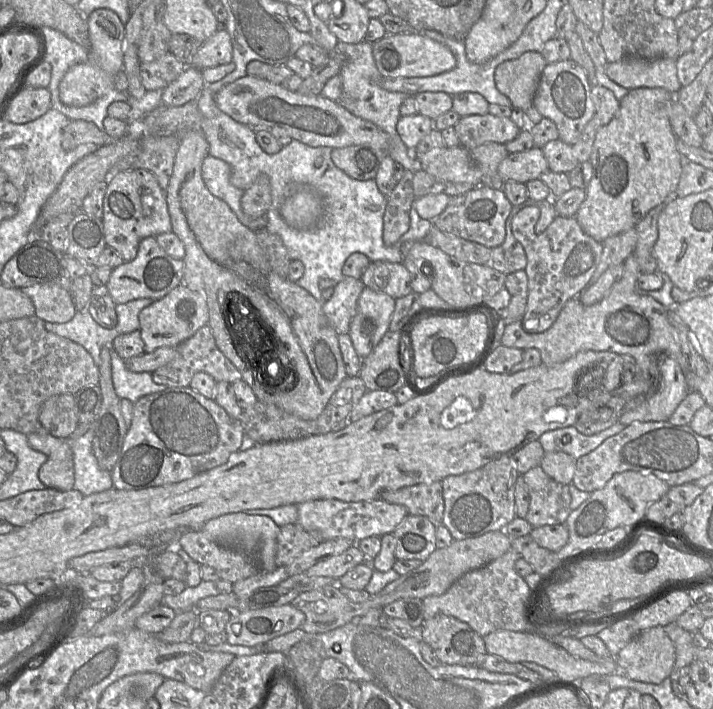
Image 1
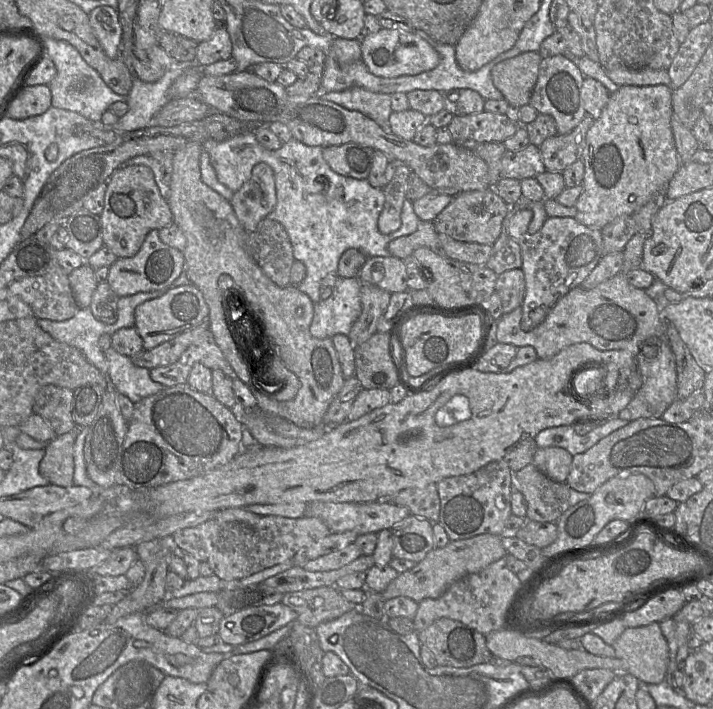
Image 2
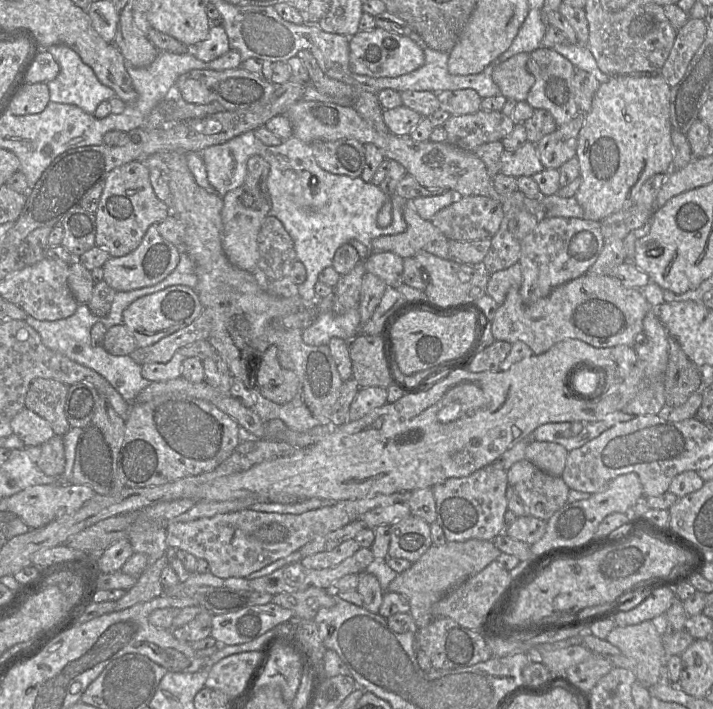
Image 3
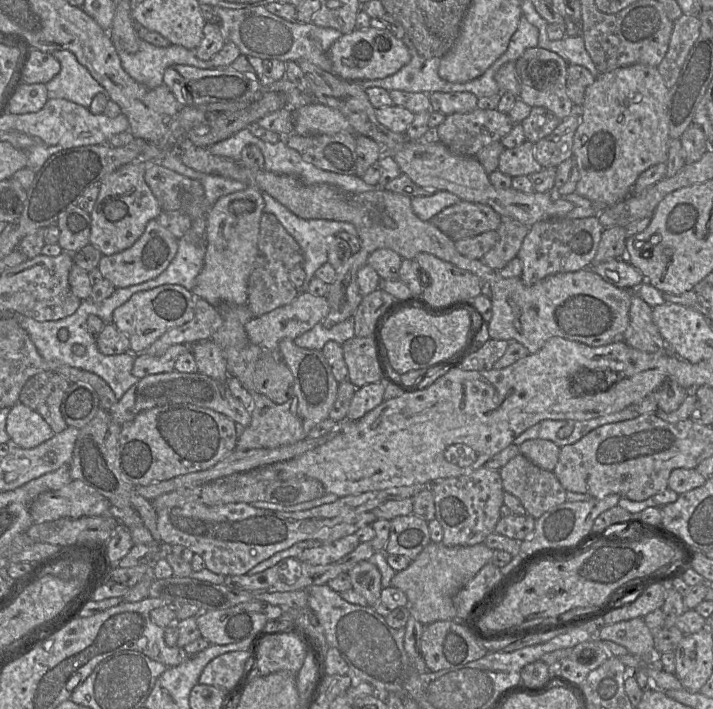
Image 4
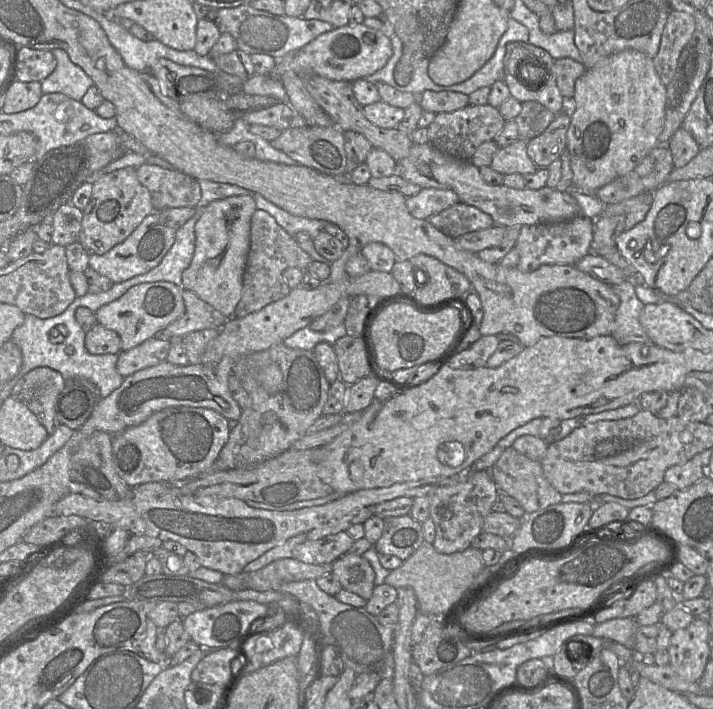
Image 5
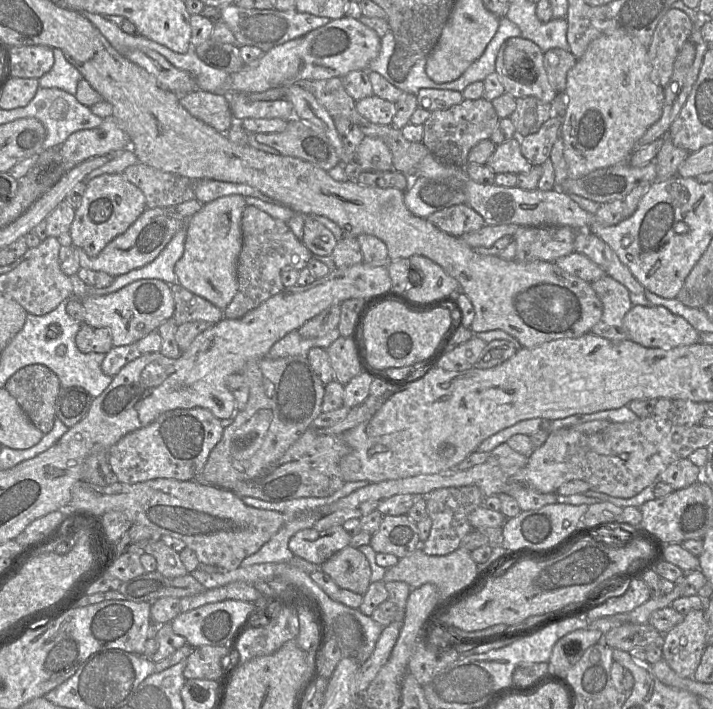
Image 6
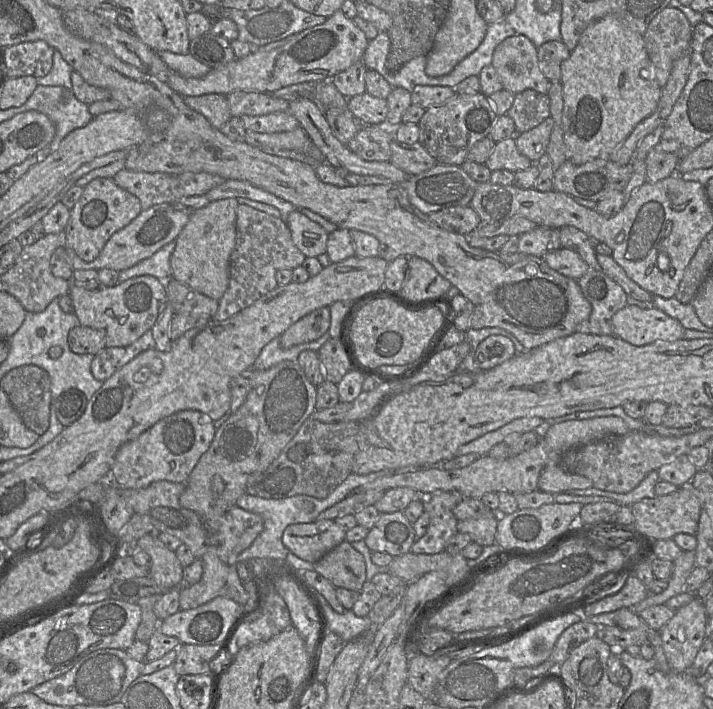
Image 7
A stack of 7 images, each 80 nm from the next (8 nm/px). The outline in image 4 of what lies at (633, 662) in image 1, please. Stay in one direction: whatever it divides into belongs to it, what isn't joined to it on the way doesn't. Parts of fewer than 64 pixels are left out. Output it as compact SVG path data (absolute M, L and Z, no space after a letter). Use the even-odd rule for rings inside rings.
M644 618L604 625L597 632L597 638L624 646L630 654L638 657L642 661L642 667L630 671L630 674L634 675L642 689L657 688L652 685L652 679L647 675L647 667L652 666L659 653L654 647L652 631Z

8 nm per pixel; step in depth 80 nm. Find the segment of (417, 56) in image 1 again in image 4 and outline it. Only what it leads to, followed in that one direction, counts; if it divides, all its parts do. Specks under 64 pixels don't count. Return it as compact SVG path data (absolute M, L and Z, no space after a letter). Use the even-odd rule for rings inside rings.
M373 27L342 34L328 51L332 73L347 81L382 79L397 73L411 60L405 43L387 30Z

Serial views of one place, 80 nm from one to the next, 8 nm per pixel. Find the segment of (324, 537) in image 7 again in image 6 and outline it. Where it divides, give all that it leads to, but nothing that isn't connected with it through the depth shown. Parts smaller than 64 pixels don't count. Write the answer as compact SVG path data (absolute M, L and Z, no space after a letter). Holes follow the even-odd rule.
M333 526L324 531L306 528L291 537L288 547L295 556L321 565L333 554L350 545L351 537L342 526Z

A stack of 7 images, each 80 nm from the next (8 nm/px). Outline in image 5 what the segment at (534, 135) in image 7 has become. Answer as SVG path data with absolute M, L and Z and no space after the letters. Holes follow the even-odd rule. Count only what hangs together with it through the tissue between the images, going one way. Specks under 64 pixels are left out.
M557 114L543 133L527 141L527 154L538 168L547 168L566 150L571 116Z

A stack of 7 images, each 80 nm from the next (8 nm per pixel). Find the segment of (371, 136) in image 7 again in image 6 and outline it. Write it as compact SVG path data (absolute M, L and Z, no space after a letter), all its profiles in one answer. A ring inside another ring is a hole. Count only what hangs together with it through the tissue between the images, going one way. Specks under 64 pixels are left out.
M365 136L356 150L356 161L365 172L394 170L392 153L379 138Z

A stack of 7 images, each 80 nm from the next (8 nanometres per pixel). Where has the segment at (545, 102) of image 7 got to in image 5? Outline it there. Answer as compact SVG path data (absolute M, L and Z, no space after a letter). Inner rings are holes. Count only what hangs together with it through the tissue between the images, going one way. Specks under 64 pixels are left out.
M537 101L522 102L521 112L514 121L518 126L519 136L530 140L543 133L556 115Z

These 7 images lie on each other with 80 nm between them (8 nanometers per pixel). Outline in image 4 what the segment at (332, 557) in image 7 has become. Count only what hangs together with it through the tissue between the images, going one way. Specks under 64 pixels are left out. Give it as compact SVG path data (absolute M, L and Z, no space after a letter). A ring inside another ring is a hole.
M361 561L347 574L351 579L352 589L366 599L367 606L374 607L382 590L381 573L378 568L369 561Z

